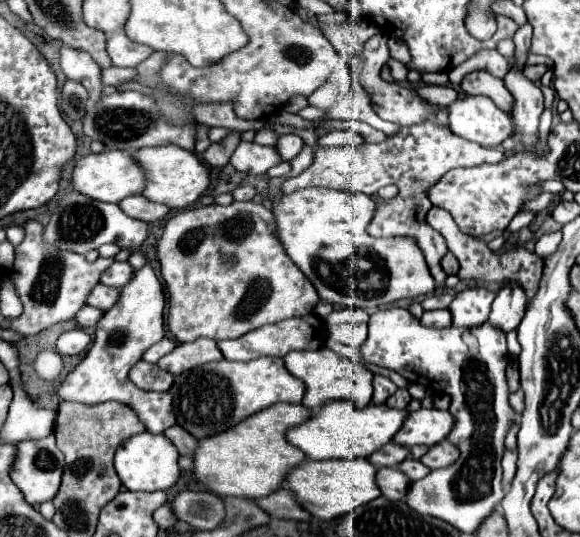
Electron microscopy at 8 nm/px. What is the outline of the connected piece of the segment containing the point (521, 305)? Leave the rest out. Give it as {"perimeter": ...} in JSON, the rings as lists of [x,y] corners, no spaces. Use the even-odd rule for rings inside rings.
{"perimeter":[[[506,282],[492,302],[490,322],[504,332],[518,328],[520,320],[524,318],[526,300],[526,292],[522,292],[522,286],[518,286],[518,282]]]}

